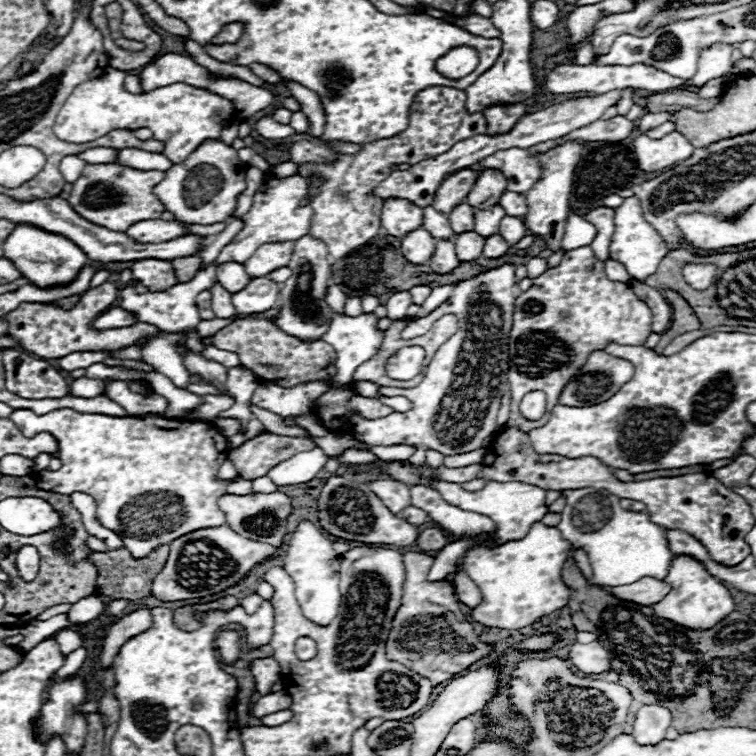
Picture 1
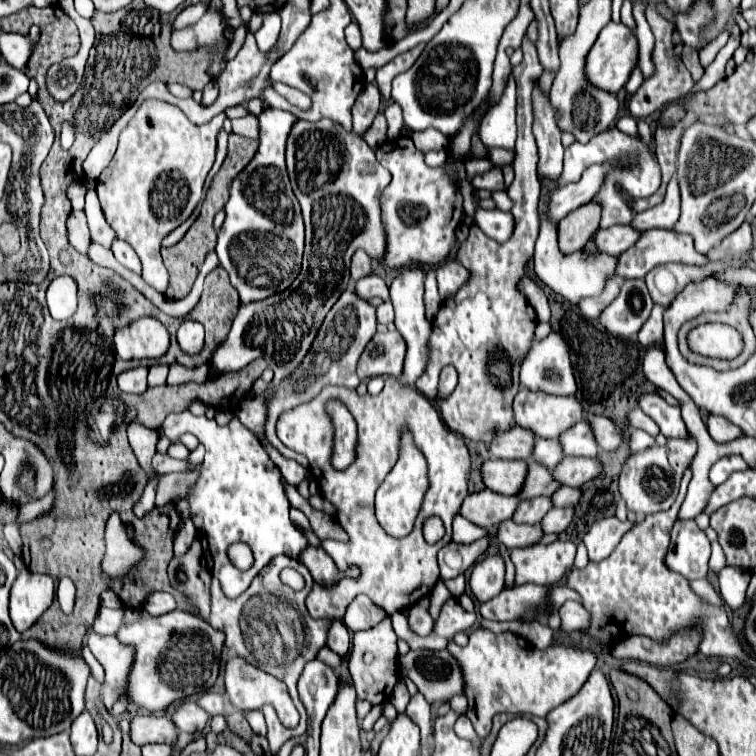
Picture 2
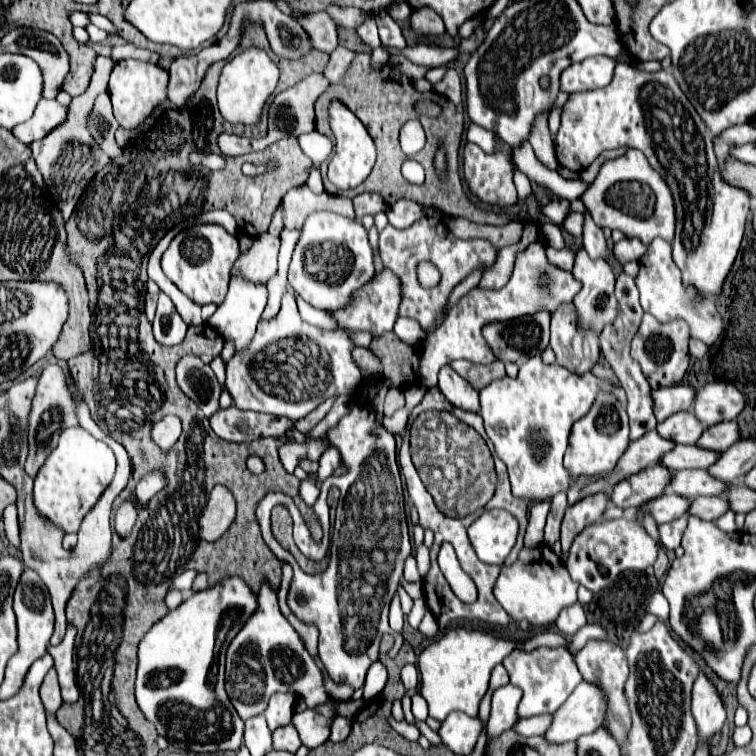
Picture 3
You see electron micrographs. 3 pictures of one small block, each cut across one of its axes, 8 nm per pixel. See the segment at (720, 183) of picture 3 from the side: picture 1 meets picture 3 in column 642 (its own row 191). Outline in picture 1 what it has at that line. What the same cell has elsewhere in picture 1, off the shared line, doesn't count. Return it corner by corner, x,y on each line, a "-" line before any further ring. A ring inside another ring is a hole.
88,164
80,178
72,184
68,202
92,224
110,228
114,232
124,232
138,220
154,220
154,216
162,216
166,206
152,192
154,184
158,184
162,178
162,170
136,170
122,164

